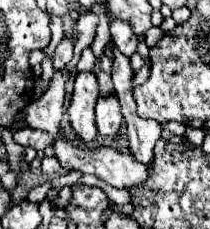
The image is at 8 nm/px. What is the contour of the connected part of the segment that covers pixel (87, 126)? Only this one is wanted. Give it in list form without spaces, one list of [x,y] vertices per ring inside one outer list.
[[[79,72],[75,76],[75,90],[69,104],[69,118],[71,126],[81,144],[93,144],[97,140],[97,126],[95,126],[95,100],[99,96],[97,78],[93,72]]]

